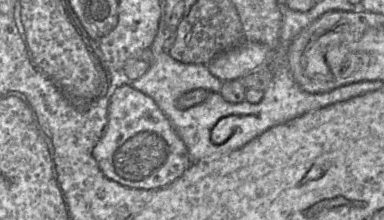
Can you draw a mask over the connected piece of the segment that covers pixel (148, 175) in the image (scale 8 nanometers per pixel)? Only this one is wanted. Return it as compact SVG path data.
M130 82L114 90L106 128L92 155L108 178L130 187L166 186L179 178L192 162L186 145L153 97Z

